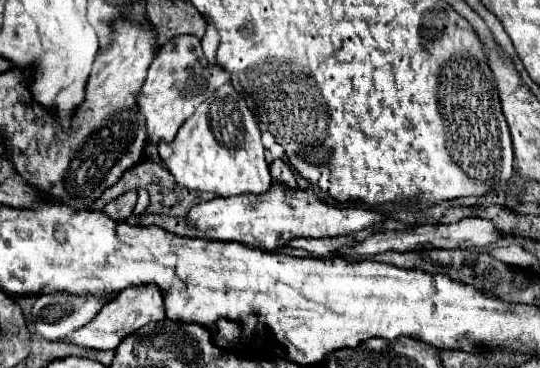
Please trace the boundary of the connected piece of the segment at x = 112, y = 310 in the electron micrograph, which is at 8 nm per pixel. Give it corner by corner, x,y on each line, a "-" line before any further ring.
131,286
123,290
123,294
117,294
115,298
105,302
105,306
97,312
97,316
85,326
81,326
79,330
75,330
75,334
67,342
79,348
115,350
123,338
127,338
141,326
149,322
159,322
163,318
165,318
165,310
163,310
163,296
159,294
159,288
157,286

